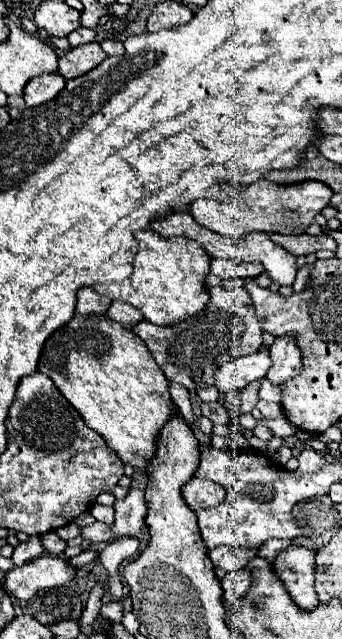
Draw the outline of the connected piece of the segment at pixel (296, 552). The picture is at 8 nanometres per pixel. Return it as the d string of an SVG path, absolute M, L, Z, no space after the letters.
M290 546L276 556L272 568L300 610L308 612L318 606L320 600L314 590L316 562L312 550L304 546Z

